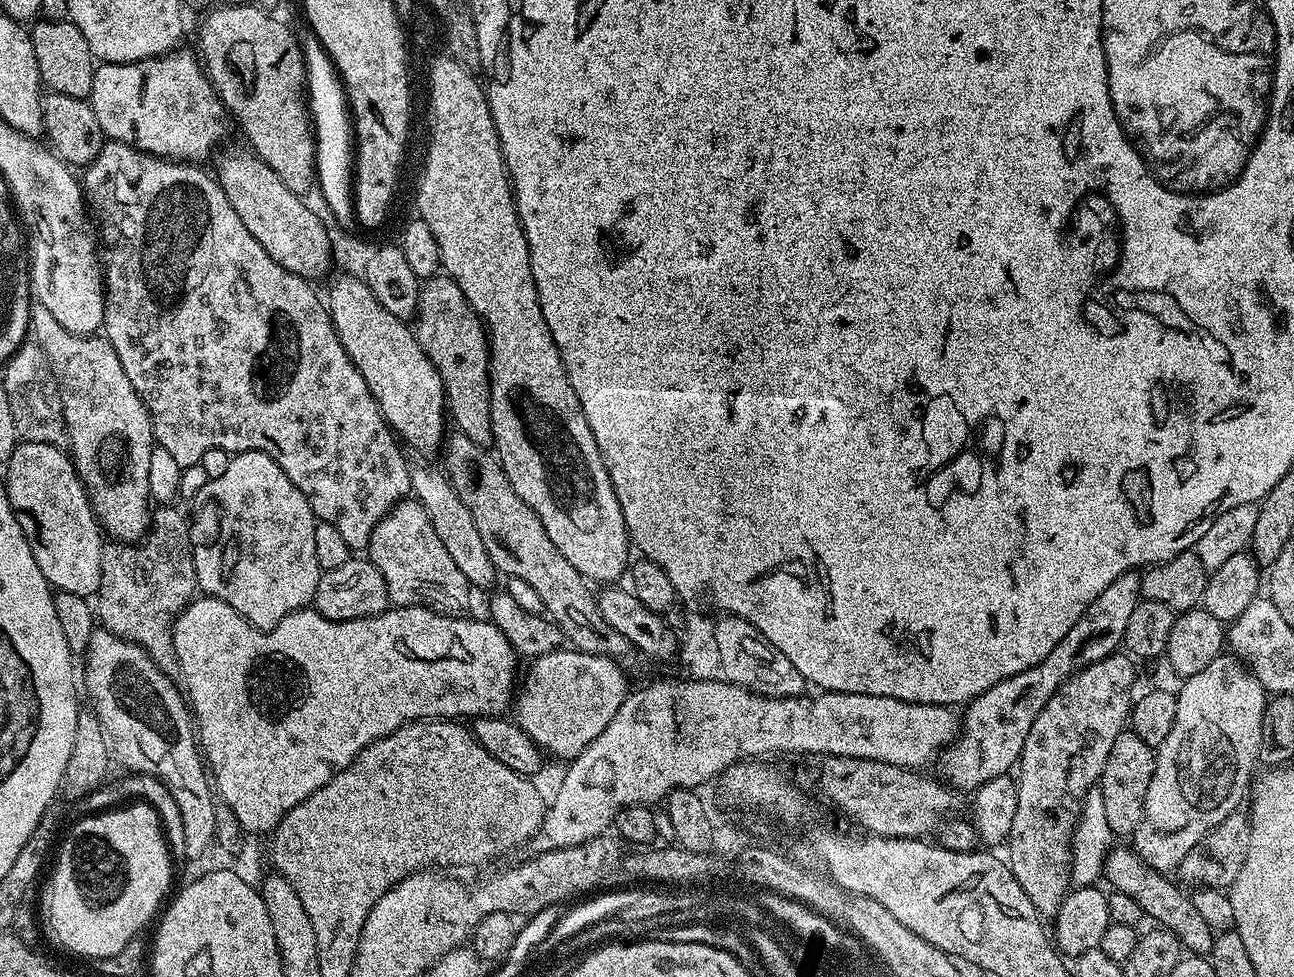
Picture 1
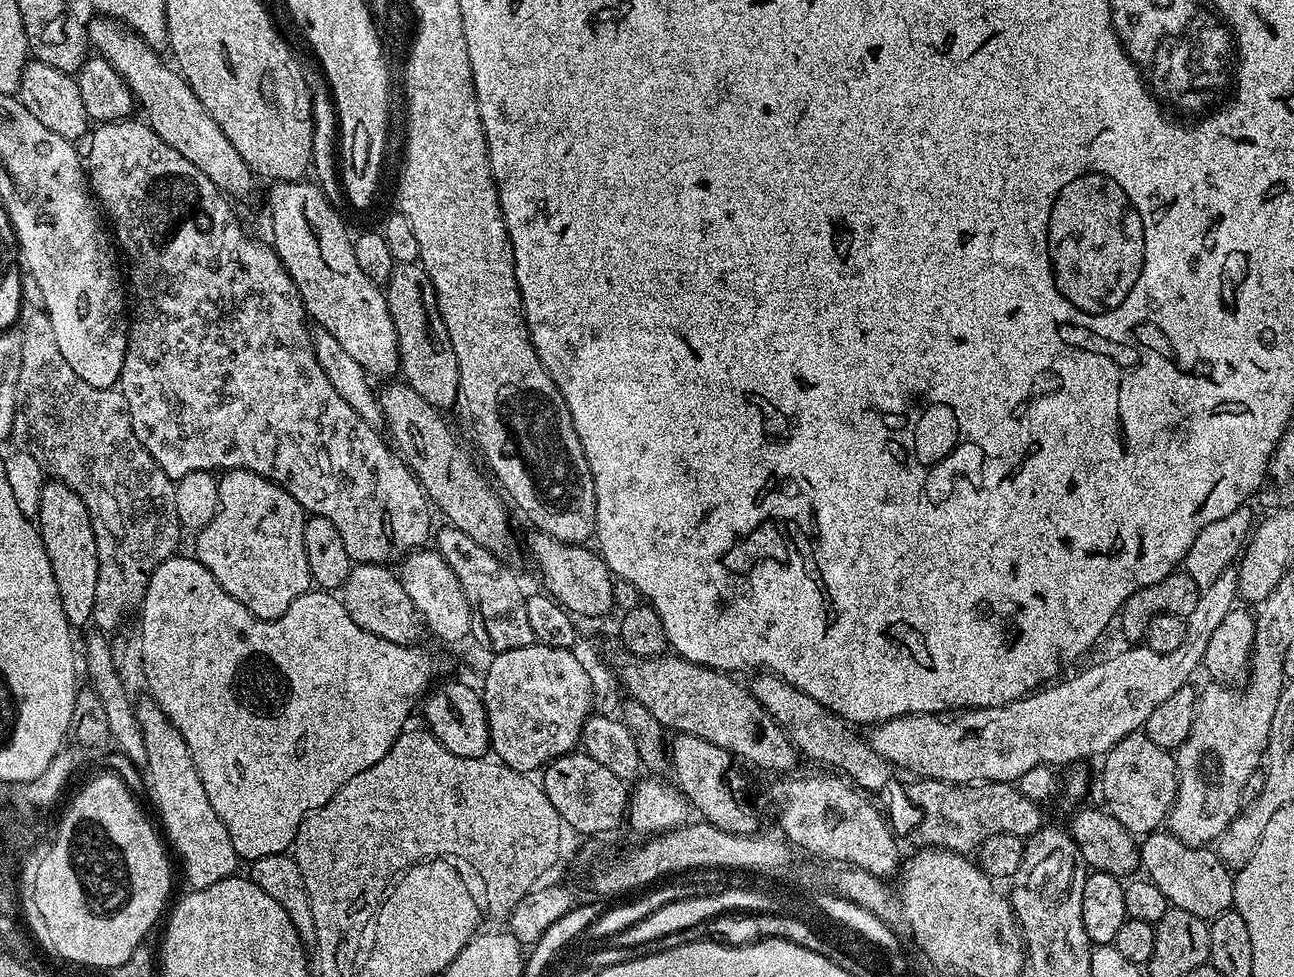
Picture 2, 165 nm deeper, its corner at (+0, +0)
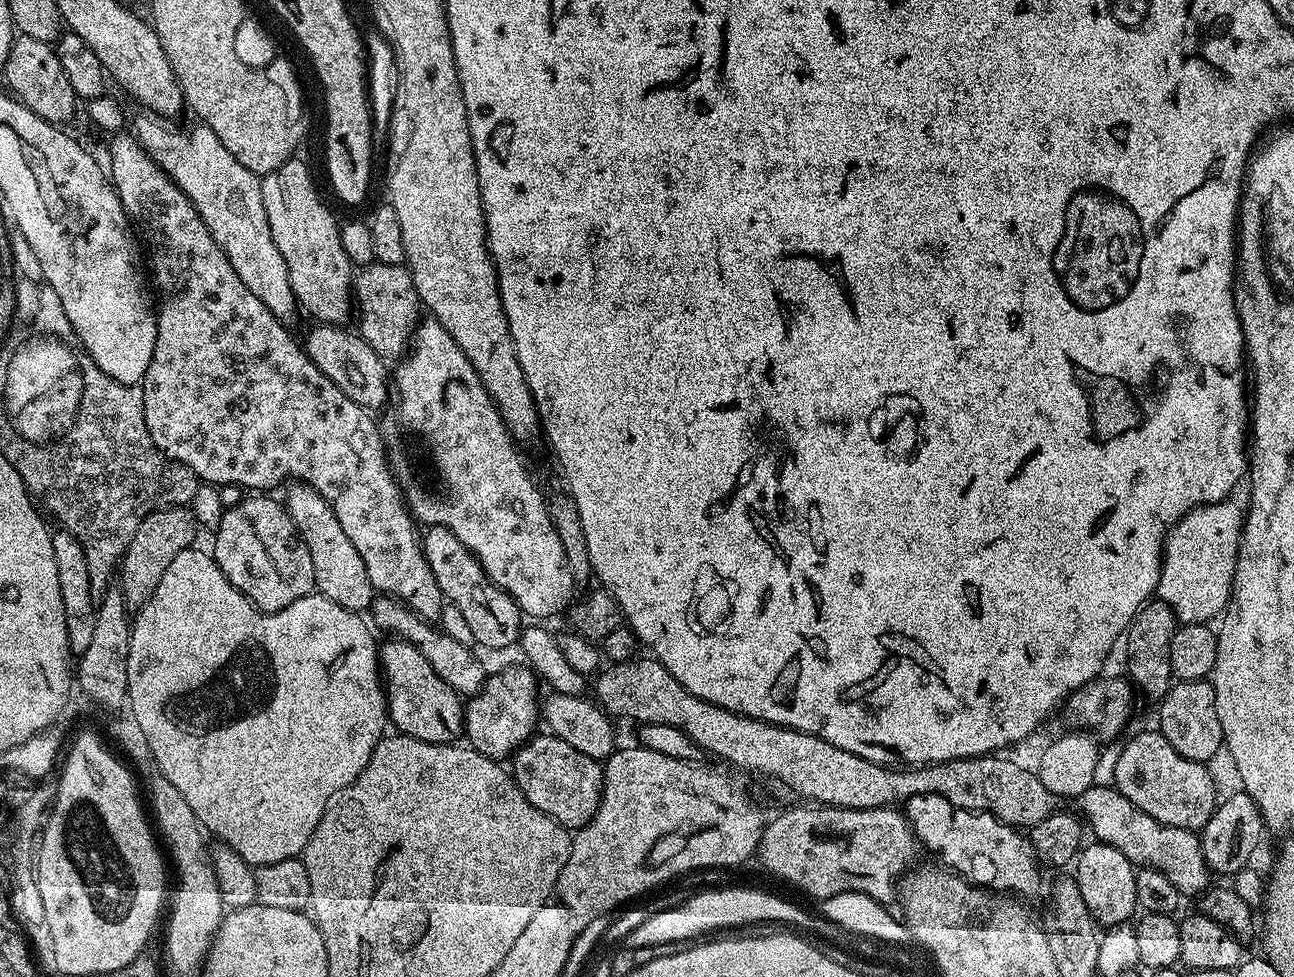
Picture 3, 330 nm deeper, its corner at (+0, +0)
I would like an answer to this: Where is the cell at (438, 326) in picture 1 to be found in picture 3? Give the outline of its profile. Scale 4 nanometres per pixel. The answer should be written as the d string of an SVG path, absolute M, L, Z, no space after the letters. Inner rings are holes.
M373 262L361 267L354 276L354 308L358 316L360 312L359 336L370 342L379 356L400 358L405 355L421 319L422 305L412 273L404 264Z

